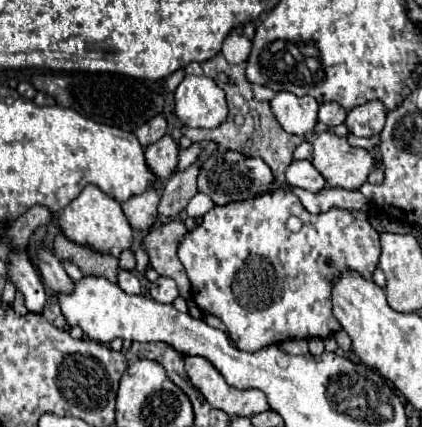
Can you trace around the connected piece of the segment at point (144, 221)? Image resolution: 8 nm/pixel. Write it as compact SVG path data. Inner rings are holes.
M149 189L147 193L135 195L129 201L123 203L123 213L133 229L147 231L155 225L157 221L157 205L159 205L159 195L155 189Z

